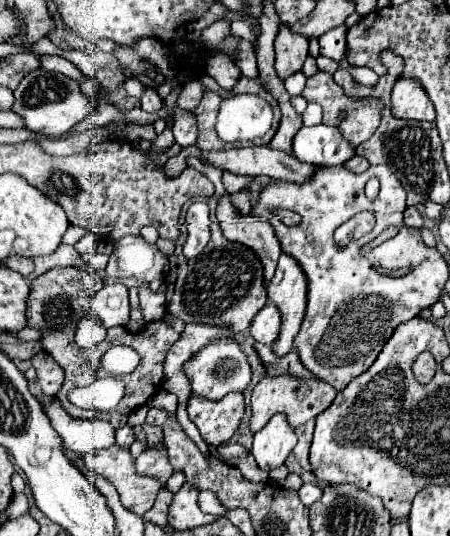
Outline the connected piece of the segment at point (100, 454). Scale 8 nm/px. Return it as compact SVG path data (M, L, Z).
M114 444L112 448L94 452L90 468L116 486L122 504L130 512L144 516L152 508L160 482L156 478L136 474L134 458L130 456L128 448Z

